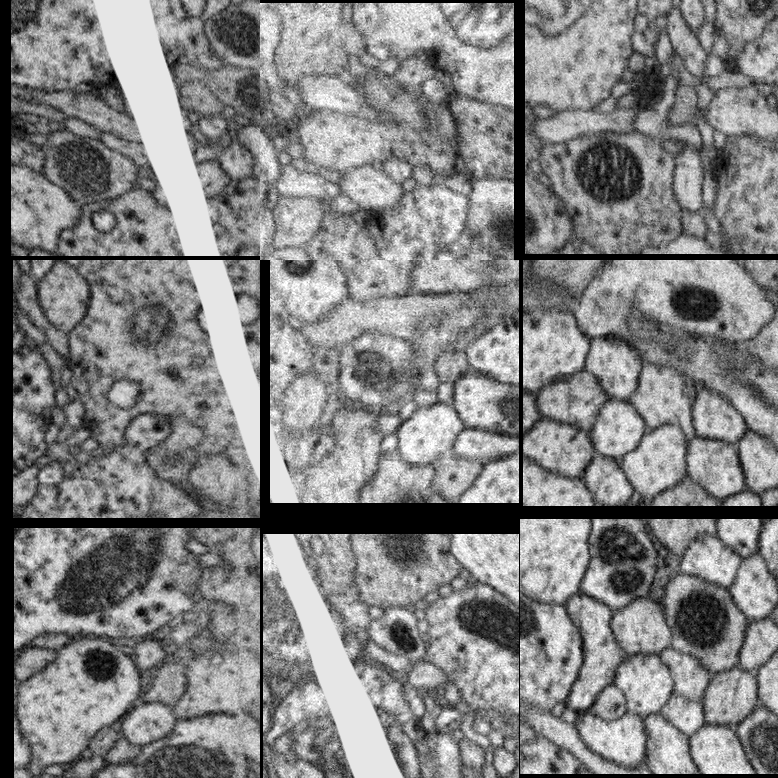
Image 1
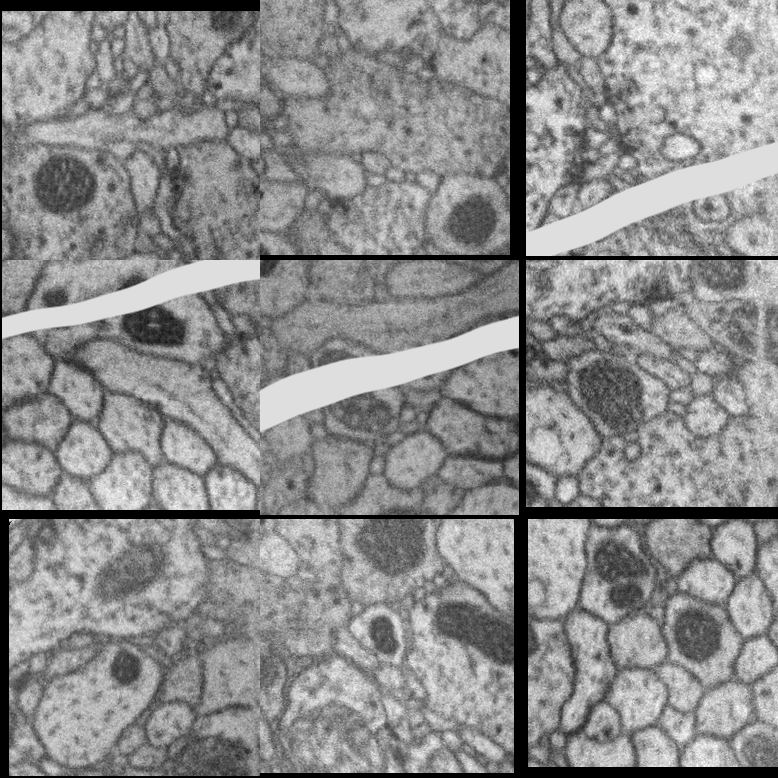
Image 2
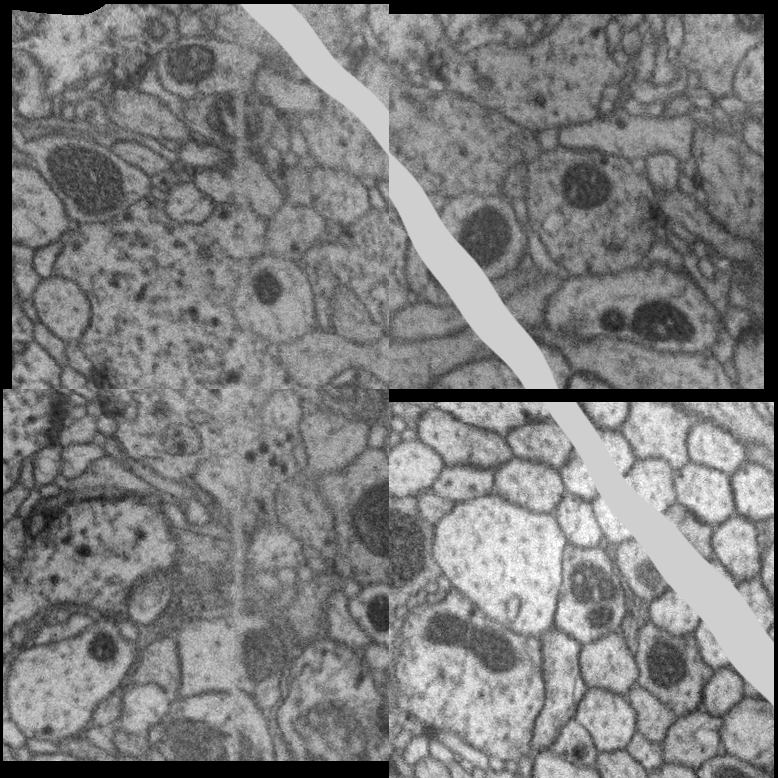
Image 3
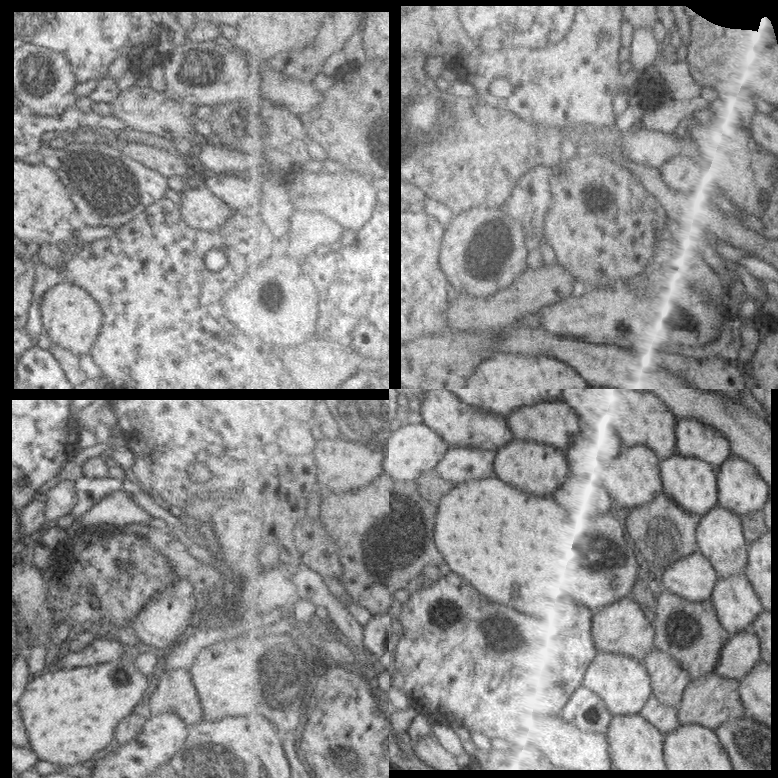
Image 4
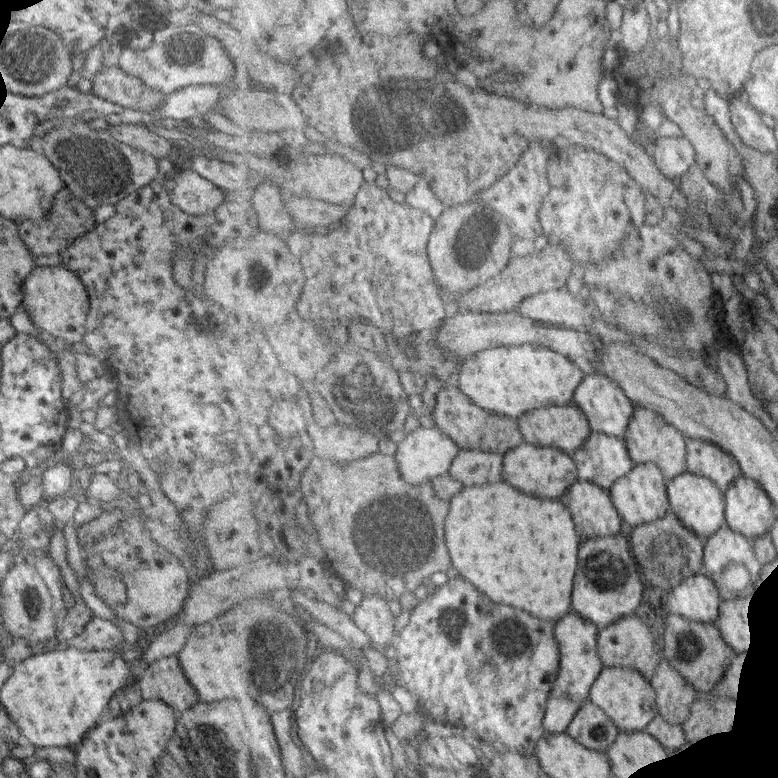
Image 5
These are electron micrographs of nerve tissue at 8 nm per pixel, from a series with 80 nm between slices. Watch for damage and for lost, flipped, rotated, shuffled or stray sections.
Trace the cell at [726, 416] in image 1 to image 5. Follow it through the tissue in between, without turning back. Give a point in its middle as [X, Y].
[707, 459]

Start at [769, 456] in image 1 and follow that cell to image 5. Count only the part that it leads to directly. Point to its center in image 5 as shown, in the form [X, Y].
[750, 511]

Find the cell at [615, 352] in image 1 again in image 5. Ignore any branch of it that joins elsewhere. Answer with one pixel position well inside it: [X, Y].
[610, 411]

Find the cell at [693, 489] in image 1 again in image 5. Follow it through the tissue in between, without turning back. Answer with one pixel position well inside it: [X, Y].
[669, 553]

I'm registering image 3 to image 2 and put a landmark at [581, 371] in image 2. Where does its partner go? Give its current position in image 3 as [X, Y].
[55, 156]

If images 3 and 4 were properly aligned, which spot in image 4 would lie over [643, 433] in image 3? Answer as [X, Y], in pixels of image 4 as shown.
[628, 416]

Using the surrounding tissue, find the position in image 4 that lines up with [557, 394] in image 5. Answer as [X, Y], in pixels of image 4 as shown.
[548, 391]

